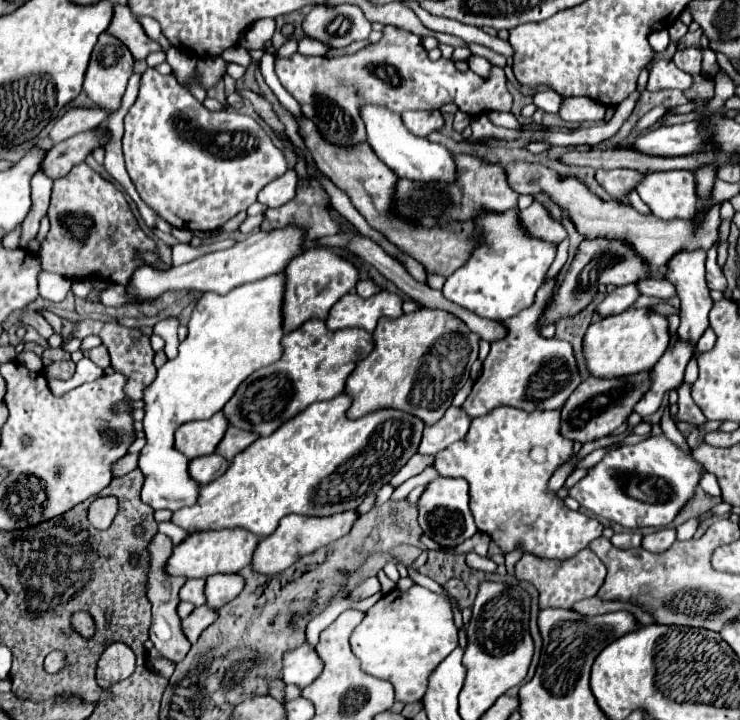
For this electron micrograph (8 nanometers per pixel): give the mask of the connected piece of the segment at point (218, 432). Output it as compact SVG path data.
M217 413L207 421L191 421L175 431L175 447L187 459L211 455L217 443L223 439L225 431L227 419L223 413Z

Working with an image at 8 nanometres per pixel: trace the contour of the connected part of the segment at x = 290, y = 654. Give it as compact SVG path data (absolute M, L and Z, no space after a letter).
M305 641L301 647L293 651L285 651L283 655L283 679L285 683L295 683L299 687L307 687L321 673L321 657L317 649Z

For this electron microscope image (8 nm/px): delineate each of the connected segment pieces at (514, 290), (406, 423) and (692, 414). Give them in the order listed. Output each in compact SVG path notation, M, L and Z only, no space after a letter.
M519 209L505 213L479 211L473 219L479 245L473 249L469 261L447 277L443 285L445 299L487 319L509 319L533 305L537 289L545 283L545 275L555 261L557 245L533 239L519 223Z
M341 393L331 401L309 405L309 409L289 419L269 437L259 437L253 445L233 457L229 469L219 479L201 487L195 505L175 511L171 521L187 533L241 527L263 539L269 537L277 529L279 521L289 513L307 517L331 517L357 509L365 497L377 493L385 483L389 483L399 467L403 467L403 463L417 453L425 425L421 419L395 409L375 411L361 419L349 421L345 417L349 405L351 399Z
M683 382L677 389L679 408L676 414L676 420L689 422L699 427L704 424L707 419L699 407L695 405L691 397L691 387L692 385Z

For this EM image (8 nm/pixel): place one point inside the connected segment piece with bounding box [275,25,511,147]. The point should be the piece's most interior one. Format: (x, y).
(395, 72)

